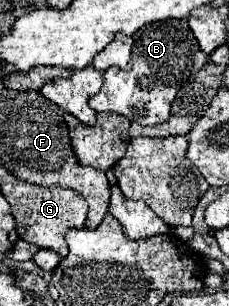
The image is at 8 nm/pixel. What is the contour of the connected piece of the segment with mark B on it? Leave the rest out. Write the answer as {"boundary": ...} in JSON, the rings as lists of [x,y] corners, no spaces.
{"boundary":[[[170,19],[150,23],[138,29],[132,39],[132,69],[122,71],[118,67],[110,67],[104,73],[102,89],[94,97],[90,97],[90,107],[94,111],[114,111],[128,117],[130,121],[154,127],[170,119],[170,105],[178,89],[184,81],[190,79],[190,75],[194,75],[198,69],[202,69],[204,63],[208,63],[208,55],[198,49],[198,41],[186,21]]]}

